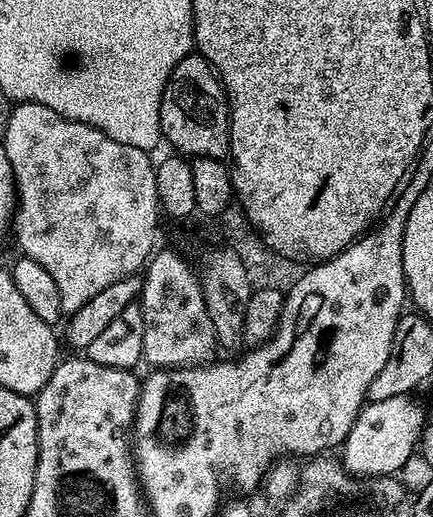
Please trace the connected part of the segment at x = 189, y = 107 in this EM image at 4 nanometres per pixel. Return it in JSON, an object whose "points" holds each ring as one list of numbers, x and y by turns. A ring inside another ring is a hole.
{"points":[[190,52,175,64,169,83,163,88,159,108,161,136,181,156,229,158,229,99,217,71,200,52]]}

